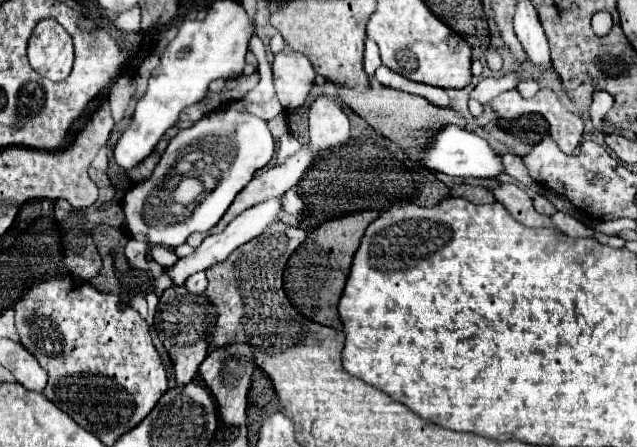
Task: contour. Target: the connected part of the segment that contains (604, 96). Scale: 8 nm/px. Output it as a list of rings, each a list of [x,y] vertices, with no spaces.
[[[596,91],[594,93],[589,113],[596,130],[604,132],[602,126],[603,119],[607,112],[612,108],[613,104],[614,99],[610,94],[604,91]]]

